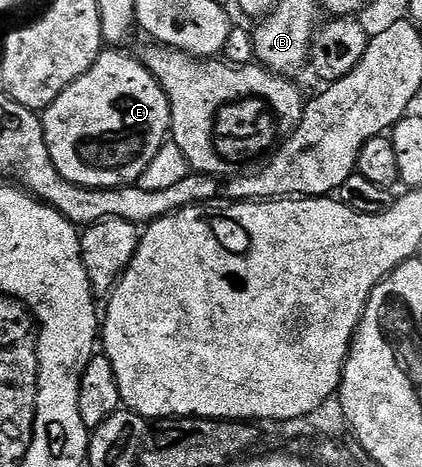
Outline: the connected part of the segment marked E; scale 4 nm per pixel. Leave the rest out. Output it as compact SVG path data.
M123 49L103 50L97 57L97 61L93 61L91 68L81 77L77 77L77 81L73 81L73 85L65 88L53 101L53 105L49 105L47 110L42 112L41 118L43 143L49 149L49 157L53 161L53 165L57 165L57 173L61 173L61 177L82 187L126 187L138 184L141 173L145 173L145 169L149 169L149 161L153 161L153 157L157 157L157 149L161 149L163 144L168 142L171 133L171 110L165 89L161 89L157 77L153 77L153 73L149 73L147 66L138 57L134 54L126 55Z

